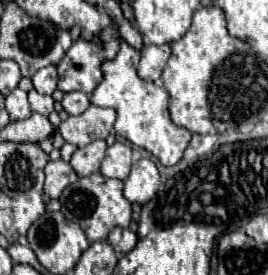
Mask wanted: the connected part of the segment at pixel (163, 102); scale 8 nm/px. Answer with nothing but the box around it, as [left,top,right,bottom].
[91,39,191,167]

